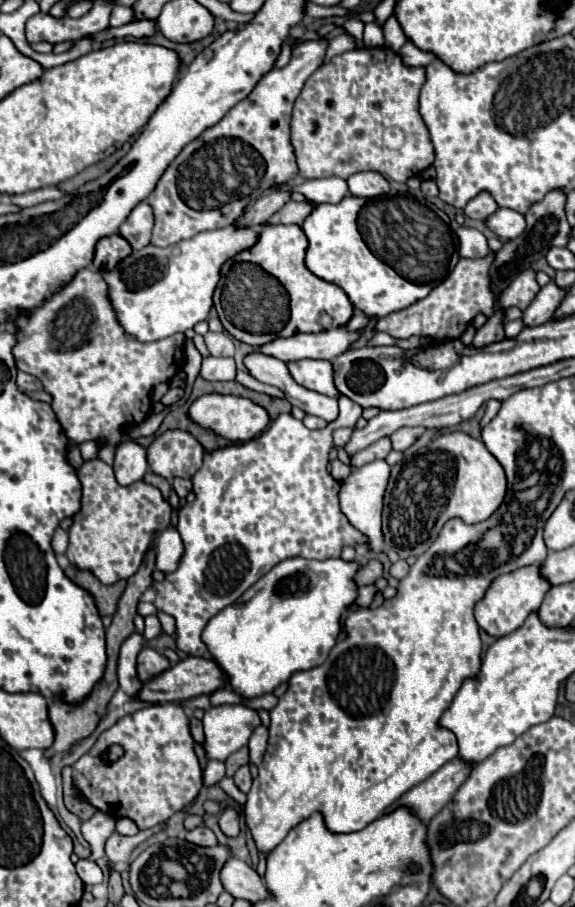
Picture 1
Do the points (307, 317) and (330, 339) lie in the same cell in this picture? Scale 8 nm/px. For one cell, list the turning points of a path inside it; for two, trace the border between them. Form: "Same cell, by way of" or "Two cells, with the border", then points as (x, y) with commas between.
Two cells, with the border (255, 347), (267, 344), (275, 339), (295, 336), (299, 333), (318, 333), (345, 326), (352, 319), (353, 313), (356, 312)

